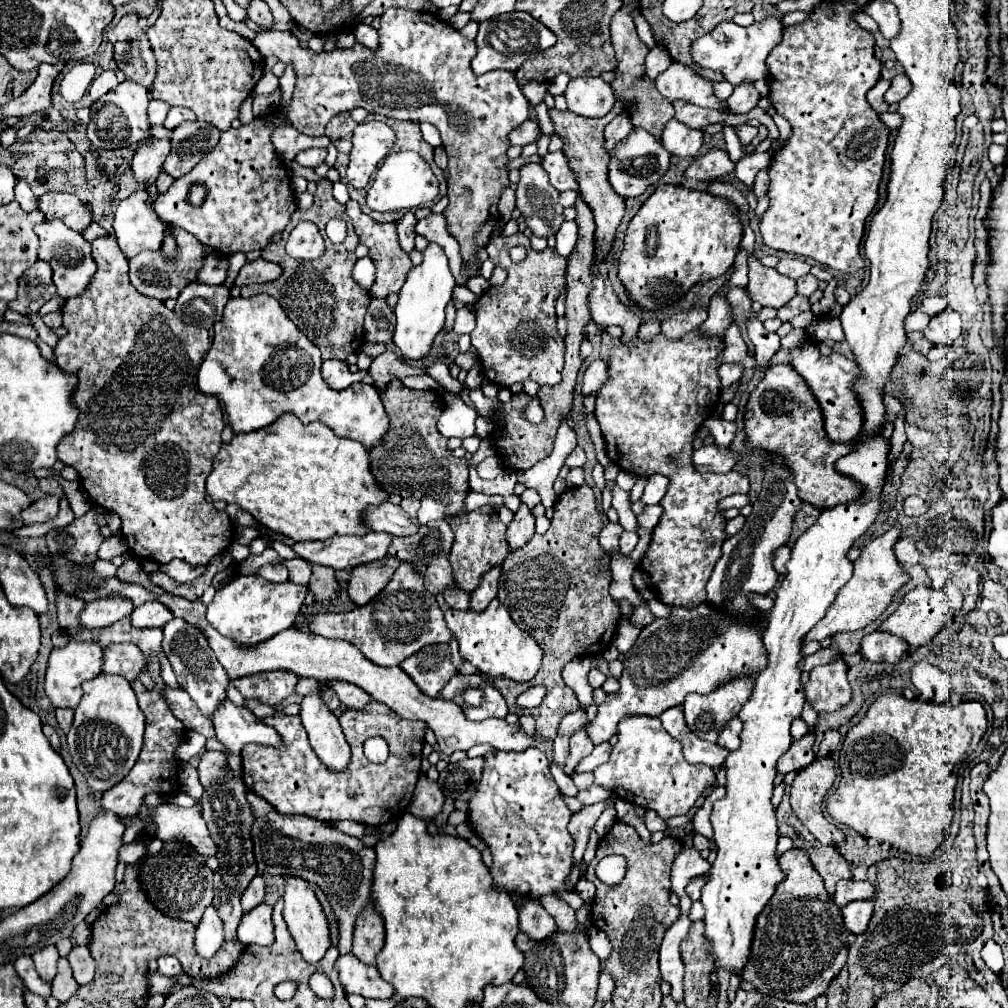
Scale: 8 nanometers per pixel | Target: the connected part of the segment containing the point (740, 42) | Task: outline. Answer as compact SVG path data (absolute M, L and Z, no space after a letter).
M766 17L750 27L738 27L736 23L720 23L712 33L696 39L692 45L692 57L702 67L710 67L714 71L722 71L728 83L744 83L744 79L766 79L766 57L768 53L782 41L784 25L778 17Z

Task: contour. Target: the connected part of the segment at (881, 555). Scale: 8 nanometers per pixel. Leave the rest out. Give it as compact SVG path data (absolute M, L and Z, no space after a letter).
M896 523L892 529L888 529L884 535L872 539L860 553L860 557L854 561L854 575L852 579L836 593L836 599L828 607L826 615L814 625L814 629L808 633L806 641L822 641L824 637L832 637L842 631L858 631L864 629L868 623L872 623L878 615L886 611L886 607L892 603L894 595L900 591L902 585L910 581L910 575L902 569L894 555L894 545L900 537L900 523Z

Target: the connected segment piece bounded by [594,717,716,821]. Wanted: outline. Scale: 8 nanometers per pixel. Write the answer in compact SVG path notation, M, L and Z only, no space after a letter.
M626 717L618 727L618 743L608 763L594 771L594 783L610 789L616 797L644 809L654 809L664 821L686 815L698 797L714 785L716 775L710 767L692 765L682 755L680 741L672 739L658 717Z

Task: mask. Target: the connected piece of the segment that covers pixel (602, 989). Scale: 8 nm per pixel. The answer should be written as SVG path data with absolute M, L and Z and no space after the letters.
M602 969L602 973L600 973L600 985L598 985L598 997L604 999L604 1001L608 1001L610 995L612 995L612 991L614 991L614 979L612 979L612 975L608 971Z

